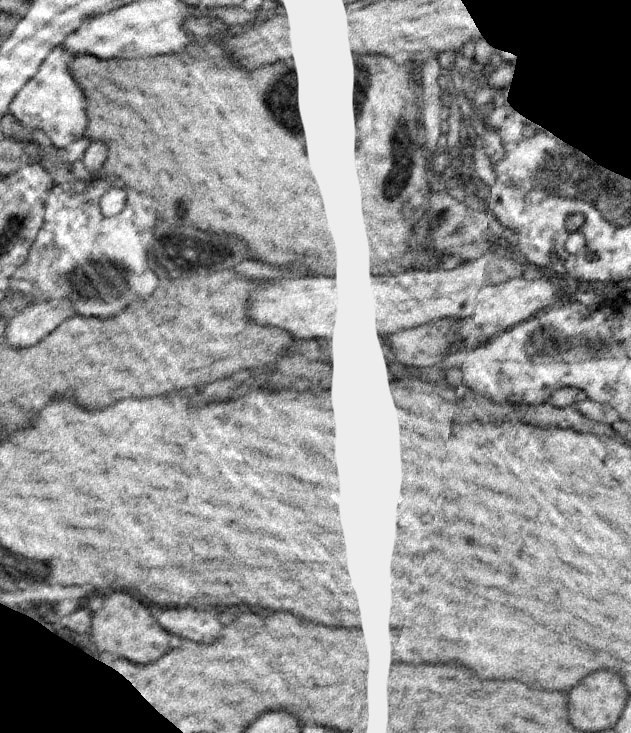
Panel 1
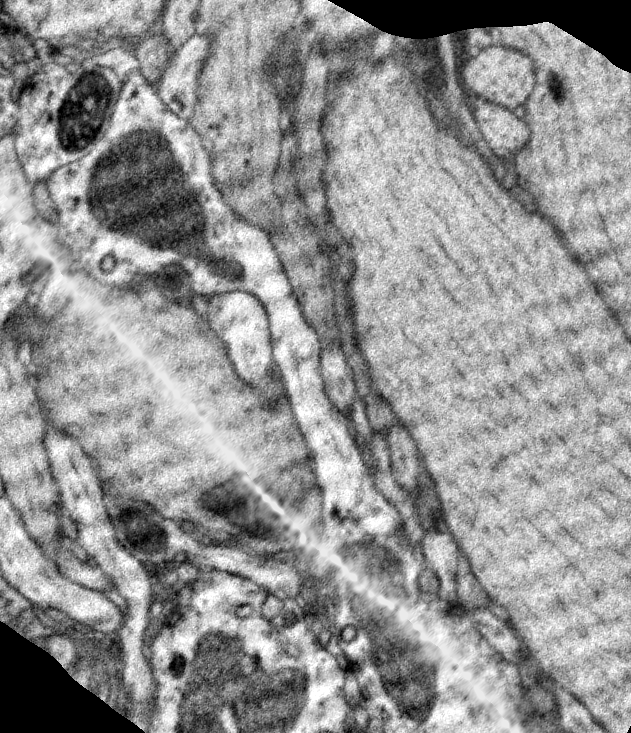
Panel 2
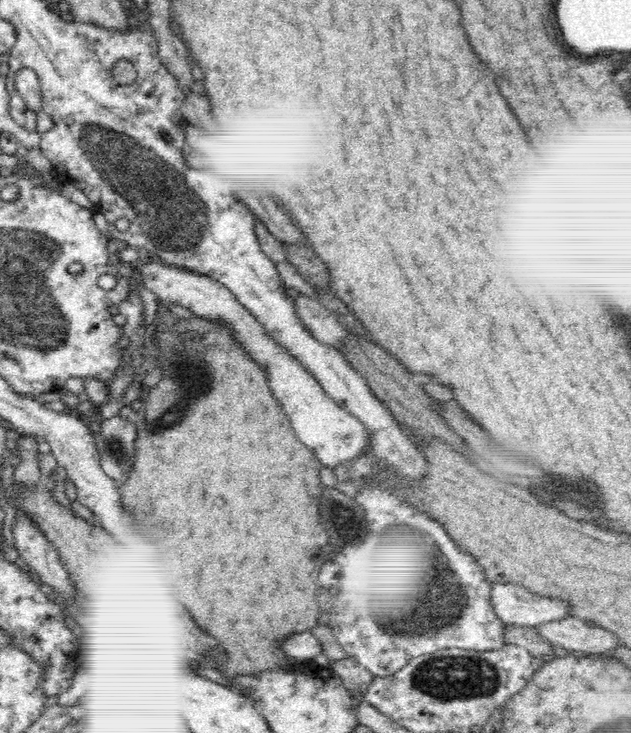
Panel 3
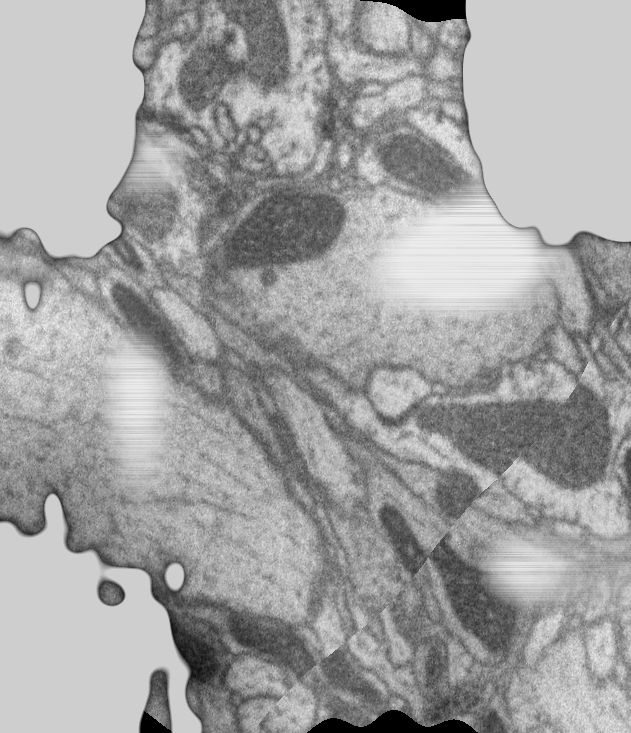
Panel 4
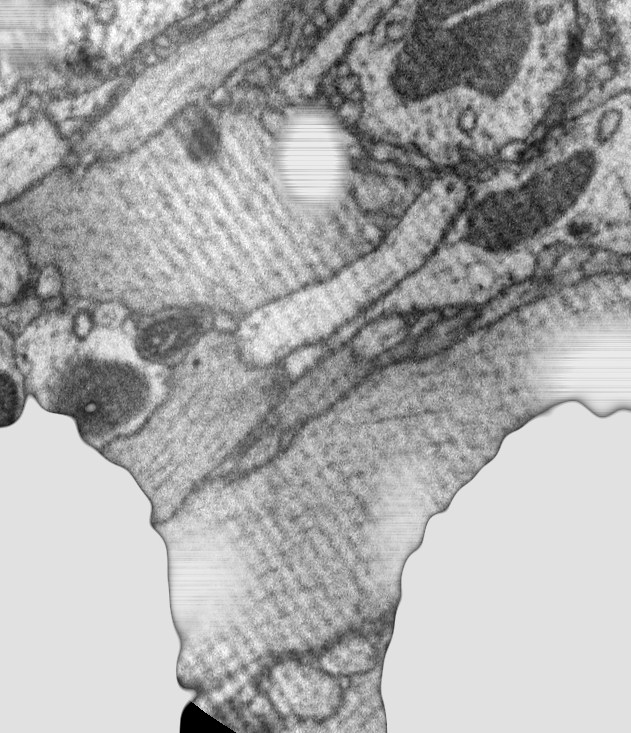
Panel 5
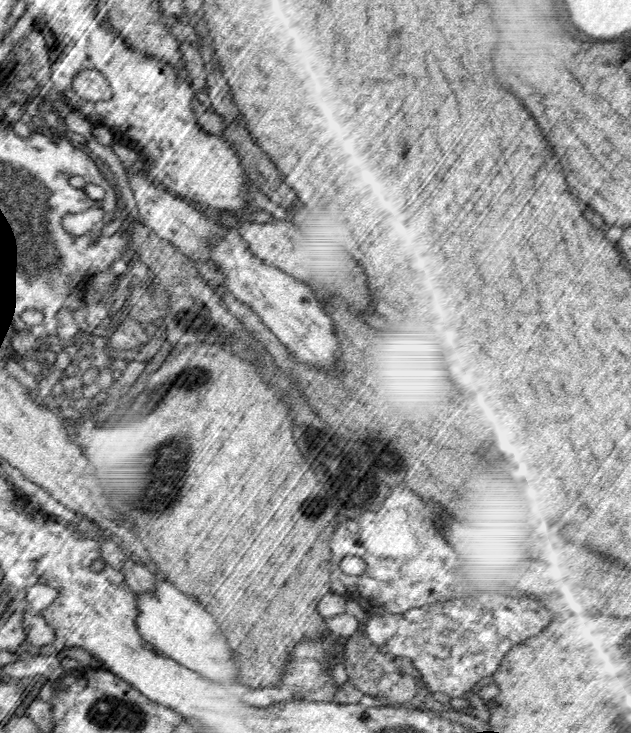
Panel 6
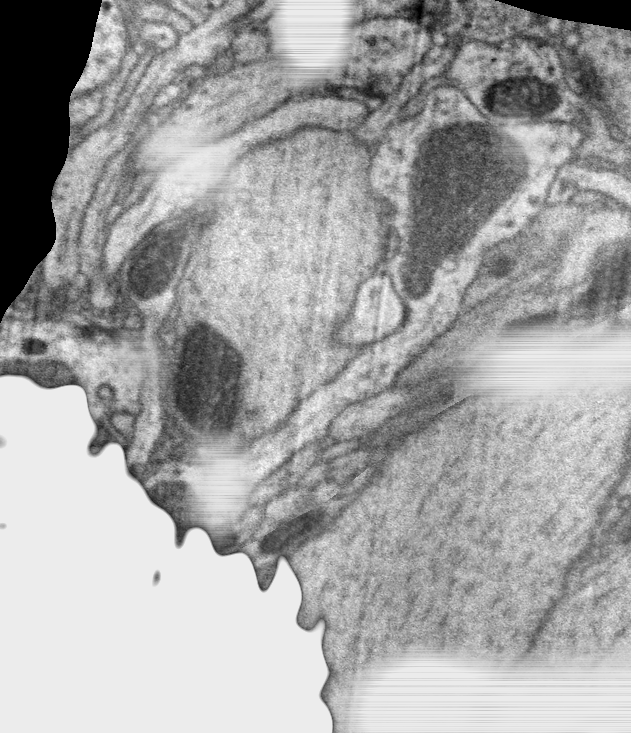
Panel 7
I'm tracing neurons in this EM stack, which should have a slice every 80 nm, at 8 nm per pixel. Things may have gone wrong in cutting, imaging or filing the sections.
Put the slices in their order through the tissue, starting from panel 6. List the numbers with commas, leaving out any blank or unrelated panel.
6, 1, 5, 3, 2, 7, 4

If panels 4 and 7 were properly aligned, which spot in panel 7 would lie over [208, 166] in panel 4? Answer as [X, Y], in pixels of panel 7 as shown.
[134, 458]

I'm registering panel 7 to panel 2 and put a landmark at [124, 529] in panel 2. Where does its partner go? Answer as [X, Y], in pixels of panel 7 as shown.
[146, 254]

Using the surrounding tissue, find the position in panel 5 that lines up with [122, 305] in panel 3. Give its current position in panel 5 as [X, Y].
[420, 158]

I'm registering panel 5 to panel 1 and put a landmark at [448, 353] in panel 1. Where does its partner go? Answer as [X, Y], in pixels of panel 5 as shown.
[422, 312]

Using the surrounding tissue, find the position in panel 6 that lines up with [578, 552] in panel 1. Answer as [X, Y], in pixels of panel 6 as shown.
[343, 38]

